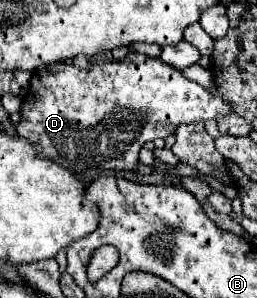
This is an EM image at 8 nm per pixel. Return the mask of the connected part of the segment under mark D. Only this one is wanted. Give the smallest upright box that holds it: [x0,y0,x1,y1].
[17,52,233,170]

